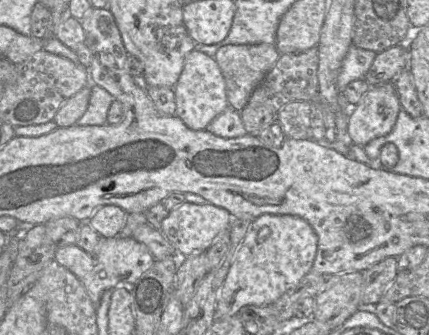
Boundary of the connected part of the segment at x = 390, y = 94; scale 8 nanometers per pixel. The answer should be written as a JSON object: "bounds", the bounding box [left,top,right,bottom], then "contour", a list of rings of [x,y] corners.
{"bounds":[346,82,402,146],"contour":[[[393,82],[371,86],[361,101],[351,107],[346,138],[361,146],[390,133],[402,109]]]}

